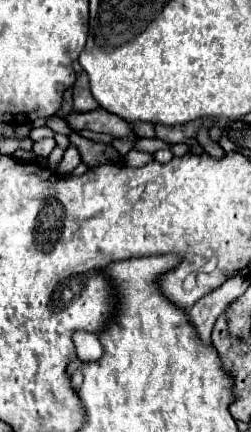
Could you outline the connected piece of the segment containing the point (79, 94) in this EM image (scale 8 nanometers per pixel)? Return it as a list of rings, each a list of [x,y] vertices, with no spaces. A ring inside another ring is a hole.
[[[81,73],[73,85],[73,111],[87,113],[93,109],[97,109],[97,103],[89,93],[89,79],[85,77],[85,73]]]

